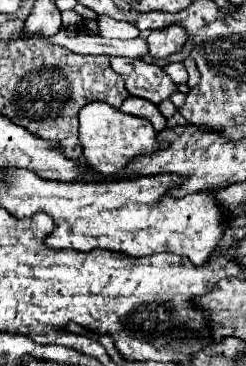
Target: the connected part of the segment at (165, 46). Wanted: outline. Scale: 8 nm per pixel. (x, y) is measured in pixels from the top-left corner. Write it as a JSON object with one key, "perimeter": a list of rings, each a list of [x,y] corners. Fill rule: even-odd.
{"perimeter":[[[177,23],[169,25],[165,29],[153,31],[147,37],[151,57],[169,57],[169,55],[181,51],[185,41],[187,41],[187,31],[183,31],[183,27]]]}

